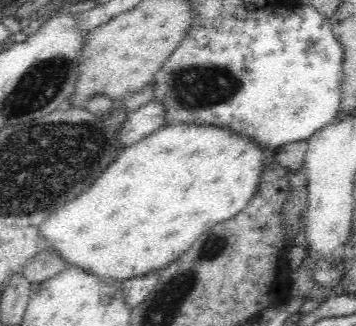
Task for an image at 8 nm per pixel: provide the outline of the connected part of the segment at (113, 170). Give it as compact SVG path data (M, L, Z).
M166 124L124 148L118 160L112 162L84 194L52 212L40 230L50 250L58 250L69 266L84 268L102 280L122 283L128 278L160 273L214 225L244 210L258 190L262 166L270 154L248 137L224 127Z

